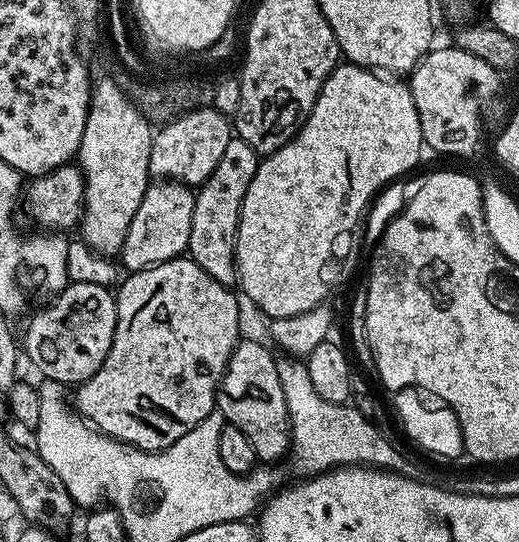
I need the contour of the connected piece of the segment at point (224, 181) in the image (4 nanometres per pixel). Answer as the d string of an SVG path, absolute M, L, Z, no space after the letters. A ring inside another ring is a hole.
M230 136L227 151L223 151L223 159L219 159L219 167L211 171L209 178L195 193L195 211L191 215L188 256L199 267L203 267L203 271L207 271L211 279L230 287L237 285L235 247L243 199L247 195L247 187L251 187L251 179L255 179L258 164L258 153L243 138Z

